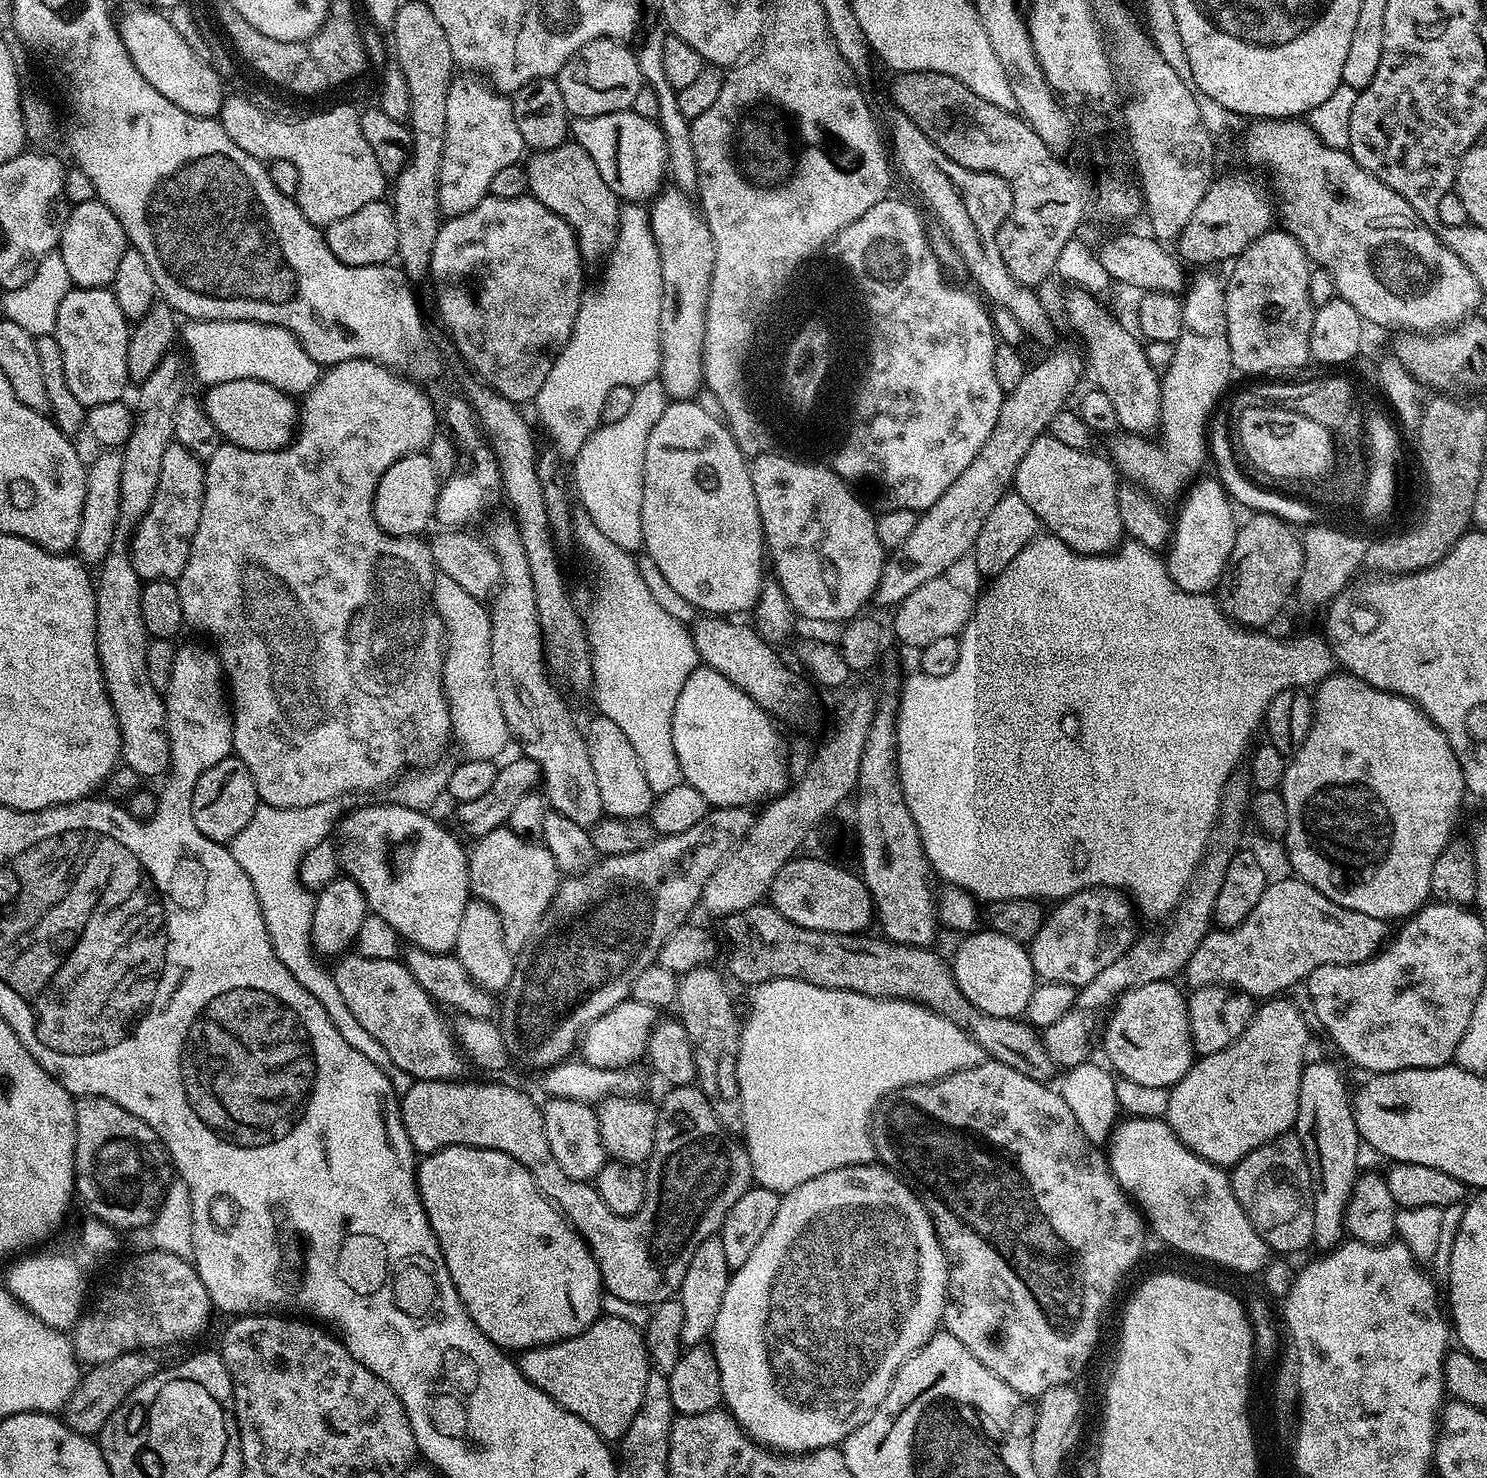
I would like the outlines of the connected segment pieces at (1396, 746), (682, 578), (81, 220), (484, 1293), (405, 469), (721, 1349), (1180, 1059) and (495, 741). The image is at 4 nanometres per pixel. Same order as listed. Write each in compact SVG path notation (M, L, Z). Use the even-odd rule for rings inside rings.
M1333 674L1327 676L1325 680L1321 680L1318 687L1314 692L1314 711L1312 714L1312 725L1308 731L1308 737L1306 742L1302 742L1302 746L1295 754L1288 760L1288 769L1284 775L1284 782L1280 785L1278 791L1284 795L1284 801L1286 802L1286 830L1282 837L1282 843L1284 848L1288 851L1288 860L1292 864L1296 864L1300 860L1300 844L1304 848L1308 848L1308 857L1304 860L1304 872L1302 872L1302 879L1306 881L1310 886L1314 886L1322 894L1326 894L1326 898L1330 898L1334 902L1338 902L1338 906L1343 908L1349 908L1354 910L1358 914L1370 914L1370 918L1378 918L1385 922L1403 921L1405 918L1412 915L1413 912L1419 912L1425 904L1429 903L1432 896L1432 887L1430 886L1430 870L1434 870L1434 862L1438 858L1438 854L1443 850L1447 844L1453 839L1454 833L1452 833L1452 823L1456 820L1456 815L1460 812L1460 803L1463 802L1464 796L1466 797L1466 789L1464 786L1464 775L1460 769L1460 763L1458 758L1454 754L1454 750L1450 746L1450 742L1446 738L1446 734L1442 734L1442 730L1438 730L1438 726L1432 719L1420 709L1414 701L1408 700L1404 696L1399 696L1393 692L1383 692L1378 690L1374 686L1370 686L1365 680L1359 680L1357 676L1351 674Z
M678 400L669 403L668 409L654 422L654 430L650 430L650 438L646 442L646 458L644 459L644 489L642 490L642 534L643 551L650 558L654 558L654 566L662 570L666 582L676 593L682 594L686 602L704 614L732 614L728 612L744 612L755 609L760 599L760 588L764 585L766 573L766 545L764 542L764 528L760 524L758 502L754 498L754 486L749 461L738 450L731 432L719 419L716 420L703 408L692 400Z
M89 198L69 211L58 251L62 262L66 262L66 270L70 270L75 287L107 288L116 279L118 262L122 262L122 254L129 247L122 222L118 222L118 218L114 218L112 211L100 200Z
M451 1144L449 1148L429 1152L419 1161L416 1170L416 1189L420 1191L420 1204L426 1210L426 1218L432 1227L432 1233L436 1235L436 1240L440 1244L446 1270L450 1274L452 1285L460 1296L460 1301L464 1304L464 1309L468 1311L473 1322L497 1346L505 1350L513 1350L512 1348L527 1350L539 1348L541 1344L557 1344L560 1340L568 1340L571 1336L584 1332L601 1315L600 1271L596 1265L596 1259L593 1258L588 1245L584 1243L584 1237L568 1223L564 1213L538 1190L530 1170L514 1162L510 1154L502 1154L493 1148L471 1148L465 1144Z
M417 450L410 453L409 456L398 458L398 462L394 462L394 466L390 466L390 470L386 470L386 474L382 474L382 478L378 482L378 490L374 494L374 518L378 522L378 526L391 536L419 537L420 531L428 523L430 525L433 523L436 515L436 499L441 487L442 480L438 475L436 464L428 454Z
M879 1162L871 1164L855 1164L854 1166L846 1166L838 1170L830 1170L826 1174L818 1174L818 1178L810 1178L810 1182L802 1182L794 1189L793 1192L787 1193L781 1199L778 1210L774 1214L774 1222L770 1222L770 1230L766 1230L766 1234L762 1234L762 1242L758 1242L758 1246L754 1246L754 1254L750 1254L750 1258L746 1258L746 1262L742 1267L735 1269L731 1273L728 1285L725 1288L725 1296L722 1298L721 1308L718 1310L717 1322L712 1327L710 1335L710 1344L714 1349L717 1360L717 1368L720 1371L720 1395L722 1404L736 1421L740 1427L745 1429L749 1436L756 1441L757 1444L769 1449L775 1450L780 1454L803 1454L805 1452L813 1452L819 1448L831 1448L839 1445L843 1441L846 1432L840 1428L824 1428L823 1416L827 1414L832 1420L841 1420L842 1423L855 1426L861 1423L860 1407L865 1408L865 1413L872 1413L875 1408L883 1402L886 1394L890 1390L893 1378L896 1377L897 1370L907 1362L909 1358L919 1350L923 1344L935 1336L941 1327L944 1318L944 1306L948 1300L948 1259L944 1256L944 1251L940 1245L940 1239L936 1233L935 1226L932 1224L931 1214L928 1213L926 1206L920 1200L919 1195L899 1175L888 1167ZM808 1412L809 1424L805 1428L800 1428L800 1416L806 1415Z
M1159 980L1146 986L1132 988L1124 993L1107 1013L1106 1023L1102 1028L1102 1044L1104 1040L1104 1052L1109 1060L1107 1063L1117 1077L1139 1082L1142 1086L1162 1086L1171 1089L1192 1067L1194 1053L1188 1025L1188 1001L1185 993L1180 993L1174 985L1175 983Z
M441 574L432 581L430 604L444 625L444 693L452 715L452 736L455 743L456 740L460 743L467 759L495 761L496 755L510 744L510 733L506 718L502 718L502 706L490 670L492 618L489 609L462 590L453 578Z

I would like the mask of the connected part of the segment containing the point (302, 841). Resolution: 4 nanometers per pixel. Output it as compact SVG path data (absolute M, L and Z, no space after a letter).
M333 800L298 808L276 808L263 802L259 803L250 822L230 842L228 849L254 886L263 921L266 922L267 934L278 960L294 975L294 980L318 1000L346 1044L353 1046L363 1057L369 1058L370 1062L387 1072L397 1095L403 1096L414 1083L412 1076L394 1064L382 1047L374 1042L374 1038L366 1034L366 1028L359 1025L357 1018L350 1013L349 1006L343 1001L331 973L318 964L319 959L312 951L316 899L300 882L300 864L303 856L313 846L331 837L342 814L342 808L338 805L339 803Z

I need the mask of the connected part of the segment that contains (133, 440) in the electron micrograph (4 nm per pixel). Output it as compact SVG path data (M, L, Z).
M170 350L162 358L162 362L158 362L158 367L154 369L154 374L150 374L150 378L139 381L136 392L136 410L134 406L134 415L130 420L130 430L128 440L122 445L122 482L120 483L120 513L118 514L118 524L114 530L114 540L112 549L106 554L106 558L98 566L100 572L100 580L95 581L96 586L96 649L100 655L100 669L104 671L104 684L108 688L108 697L116 711L116 721L120 727L120 754L125 765L132 767L140 777L149 778L149 776L163 777L168 771L168 763L170 762L170 746L168 745L168 723L166 722L166 710L164 709L164 697L150 682L150 674L146 666L146 650L148 649L148 641L150 639L147 632L144 631L144 623L142 622L142 606L140 605L140 590L142 581L139 574L134 570L132 565L132 557L130 555L129 540L133 532L136 530L136 525L140 523L140 519L146 514L146 510L150 510L150 506L154 502L154 494L158 486L158 474L162 474L162 454L166 454L168 445L173 443L174 437L174 410L178 410L178 402L189 391L188 376L190 380L190 360L183 351Z

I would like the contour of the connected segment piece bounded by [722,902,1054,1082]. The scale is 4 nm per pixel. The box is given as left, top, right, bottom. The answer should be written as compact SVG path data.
M761 902L746 910L738 910L725 916L722 924L724 940L728 943L727 975L729 977L732 975L740 984L755 986L764 984L767 980L801 980L819 988L845 988L848 992L873 996L879 1000L910 1000L913 1004L923 1004L931 1012L936 1012L954 1022L954 1026L958 1026L966 1035L971 1036L973 1042L993 1060L1041 1082L1047 1081L1049 1079L1047 1076L1054 1071L1050 1054L1044 1049L1041 1033L1023 1019L994 1018L990 1014L978 1011L966 998L966 994L958 990L949 961L932 952L936 950L931 947L912 948L909 944L894 944L887 938L871 940L868 934L848 935L804 929L788 921L768 902Z

